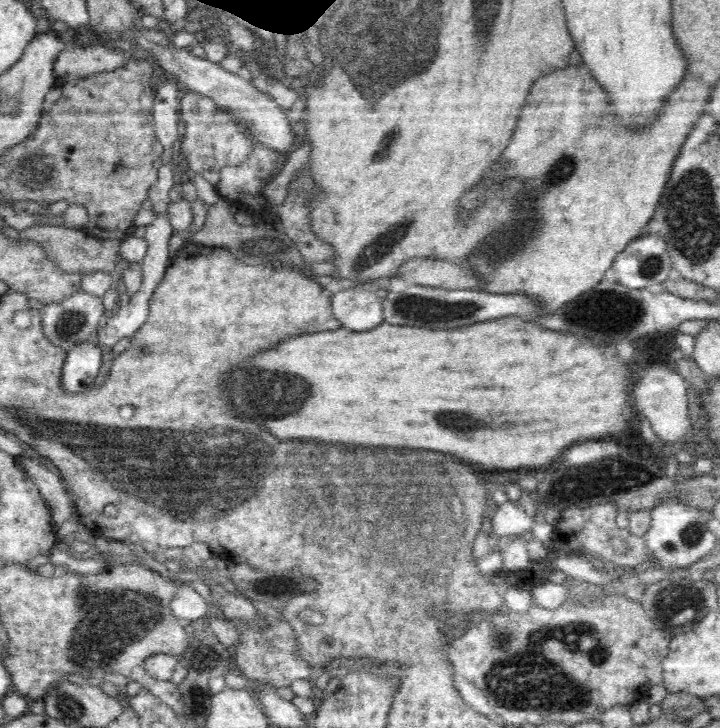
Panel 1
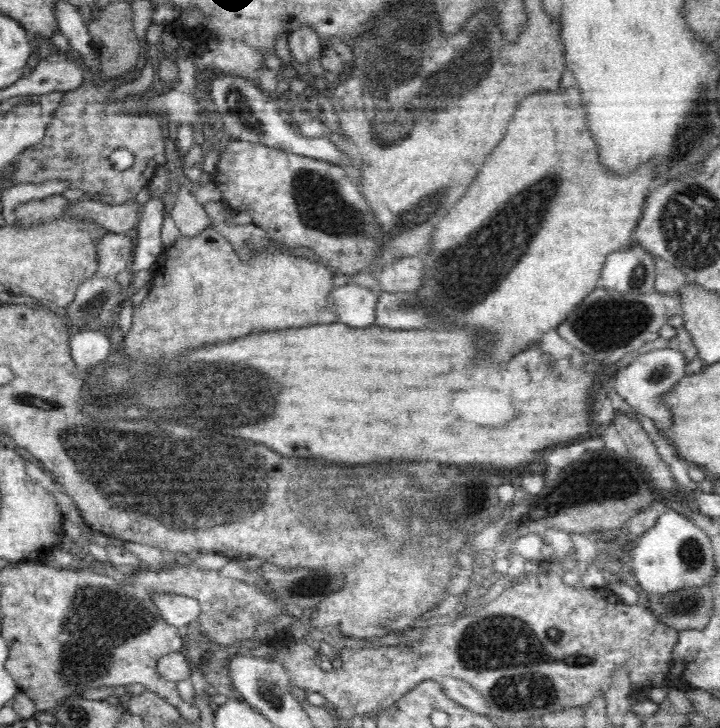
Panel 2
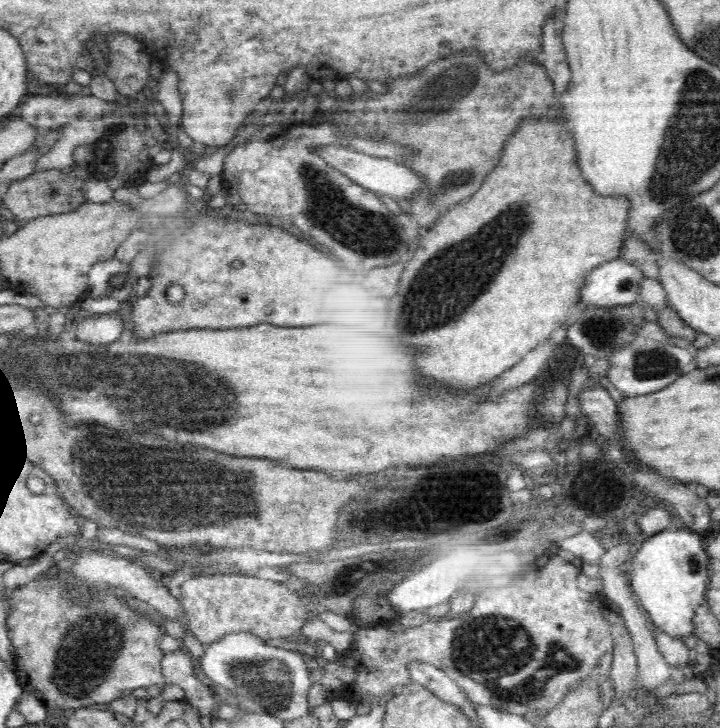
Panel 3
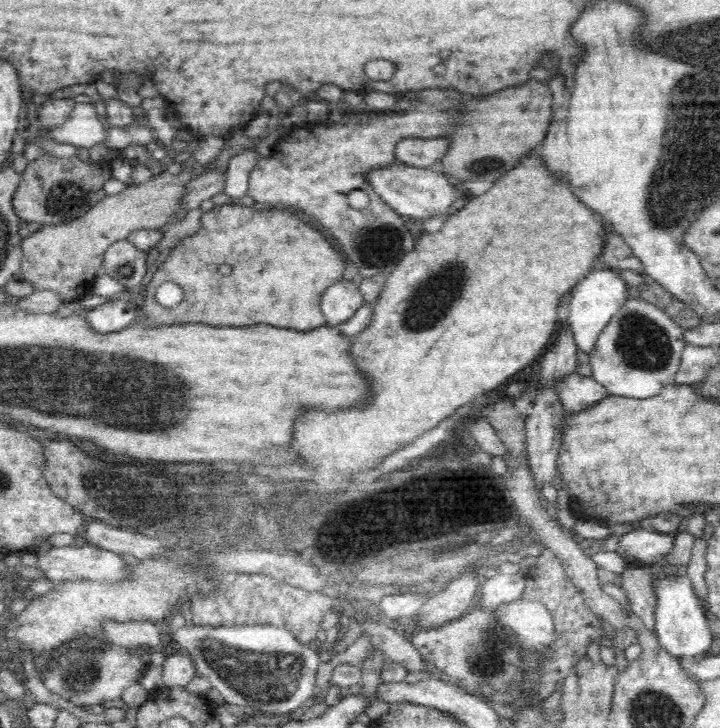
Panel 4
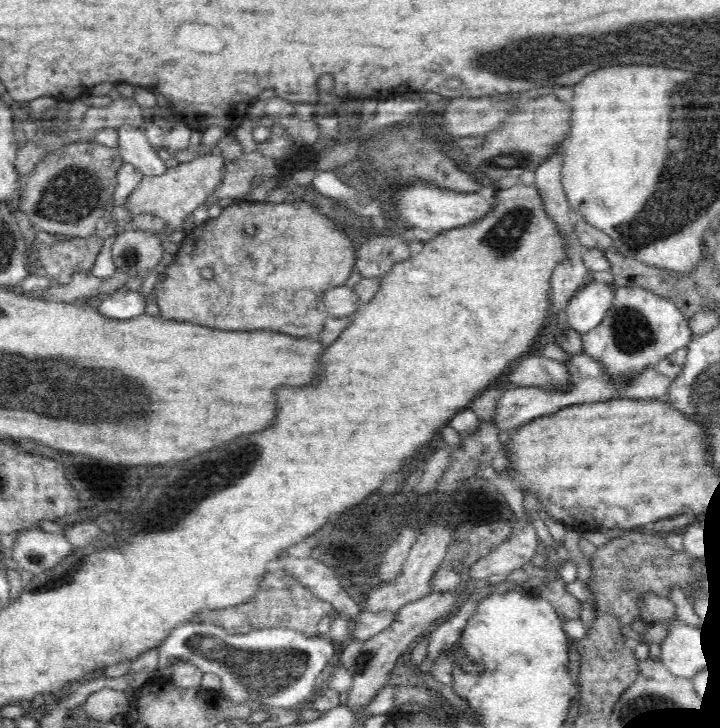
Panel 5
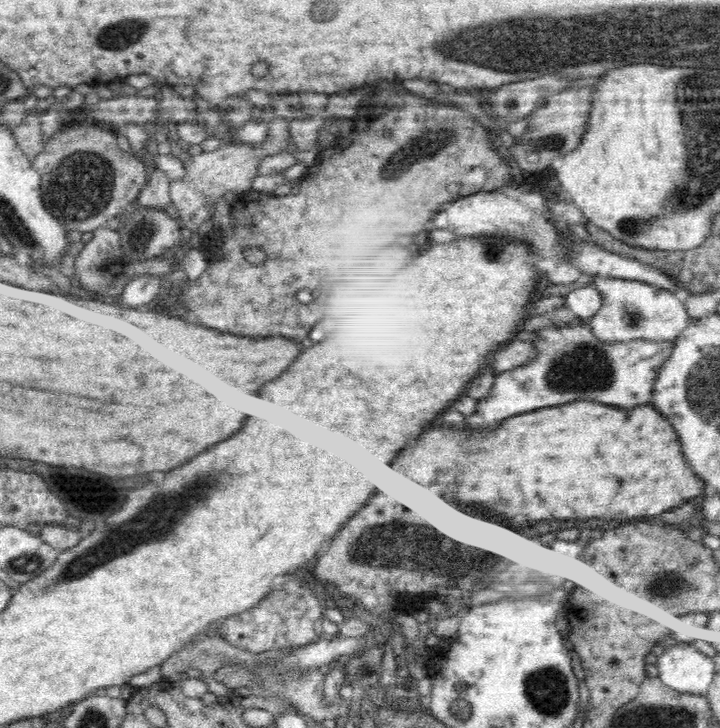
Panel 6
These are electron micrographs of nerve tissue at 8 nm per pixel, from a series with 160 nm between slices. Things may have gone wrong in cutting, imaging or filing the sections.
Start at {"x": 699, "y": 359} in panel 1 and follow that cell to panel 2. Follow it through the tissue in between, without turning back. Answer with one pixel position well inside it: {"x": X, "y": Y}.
{"x": 708, "y": 317}

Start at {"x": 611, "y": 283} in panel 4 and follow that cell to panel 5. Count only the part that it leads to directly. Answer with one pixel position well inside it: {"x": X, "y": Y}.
{"x": 589, "y": 307}

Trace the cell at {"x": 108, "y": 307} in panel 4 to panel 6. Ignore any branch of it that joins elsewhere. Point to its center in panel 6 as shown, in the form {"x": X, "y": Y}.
{"x": 140, "y": 292}

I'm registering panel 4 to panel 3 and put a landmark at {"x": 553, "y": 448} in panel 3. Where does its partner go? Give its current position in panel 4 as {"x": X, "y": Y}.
{"x": 553, "y": 448}

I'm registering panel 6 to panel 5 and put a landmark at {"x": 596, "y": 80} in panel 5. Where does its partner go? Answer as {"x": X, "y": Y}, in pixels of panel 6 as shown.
{"x": 600, "y": 72}

